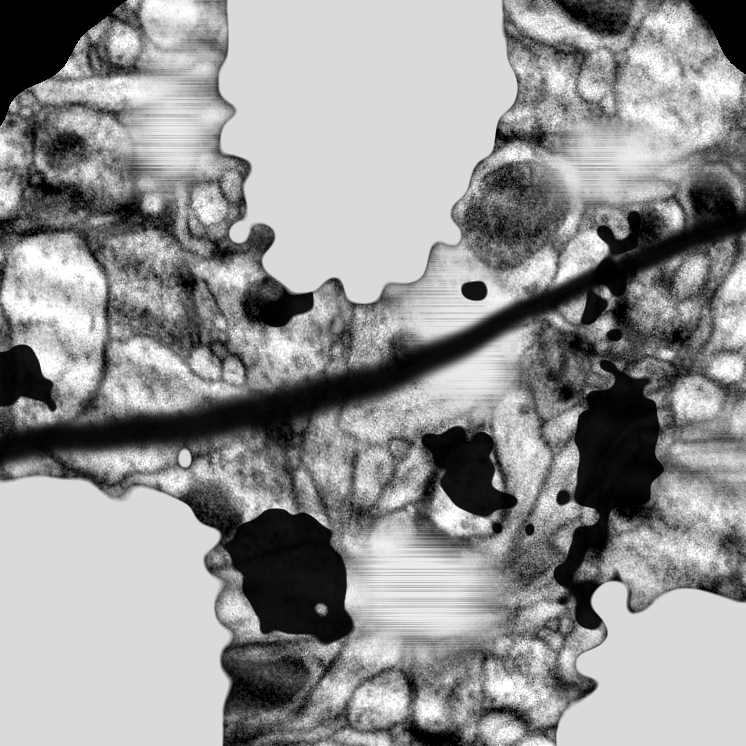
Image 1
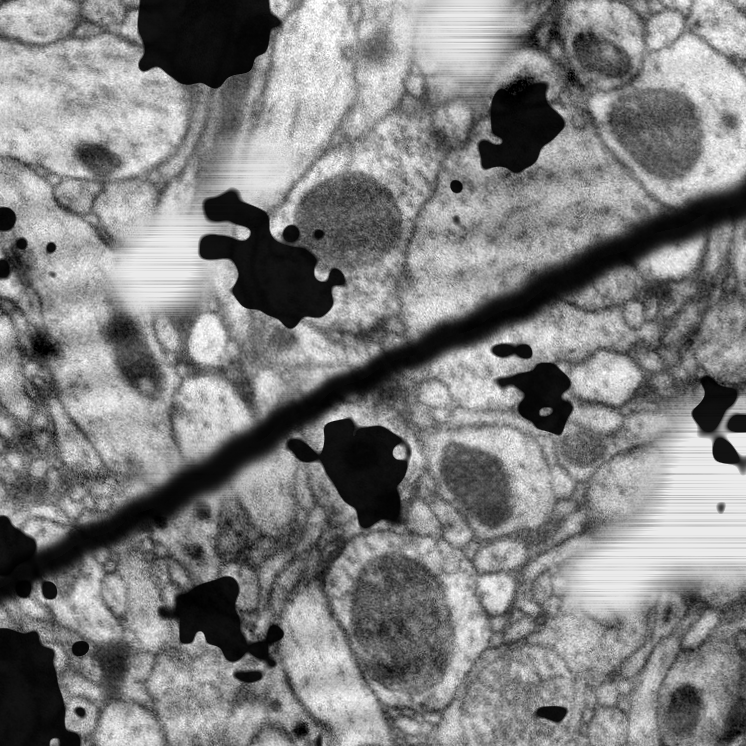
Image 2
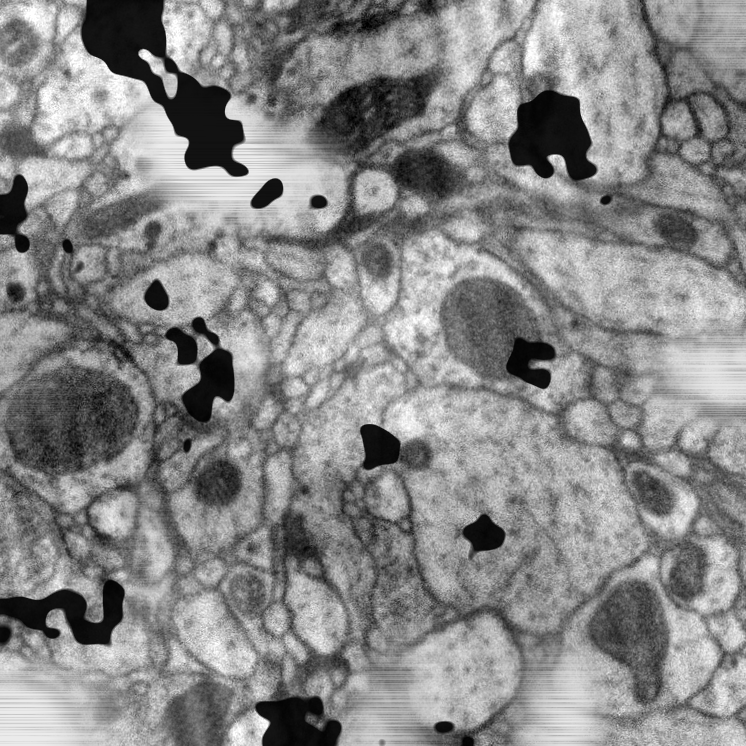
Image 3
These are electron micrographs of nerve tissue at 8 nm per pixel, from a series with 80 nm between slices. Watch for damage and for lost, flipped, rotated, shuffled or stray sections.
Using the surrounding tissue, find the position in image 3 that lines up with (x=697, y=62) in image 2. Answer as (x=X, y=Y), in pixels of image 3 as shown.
(x=702, y=657)

